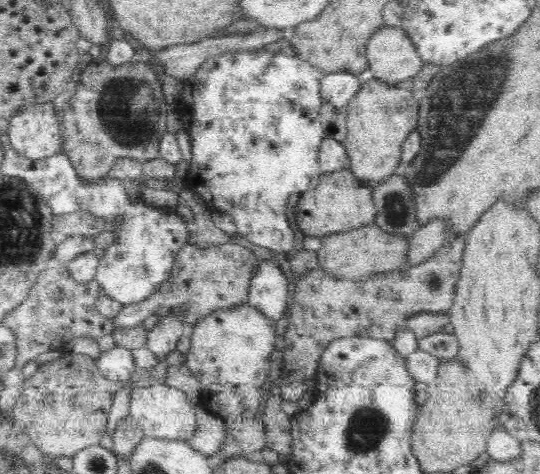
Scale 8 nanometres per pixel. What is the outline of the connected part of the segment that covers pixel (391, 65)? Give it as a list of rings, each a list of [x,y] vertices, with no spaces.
[[[381,27],[367,41],[366,48],[373,79],[389,86],[401,86],[420,73],[425,63],[401,27]]]

